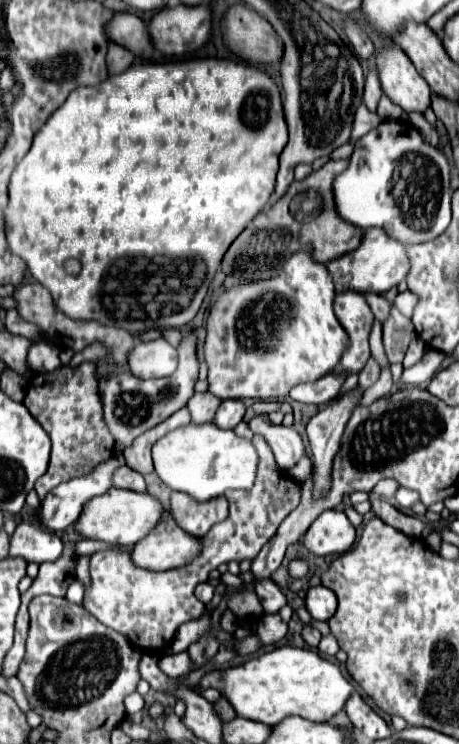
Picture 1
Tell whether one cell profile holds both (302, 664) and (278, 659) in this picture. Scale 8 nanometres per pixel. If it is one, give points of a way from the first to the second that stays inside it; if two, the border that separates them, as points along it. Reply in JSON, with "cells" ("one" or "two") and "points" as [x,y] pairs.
{"cells":"one","points":[[300,667]]}

